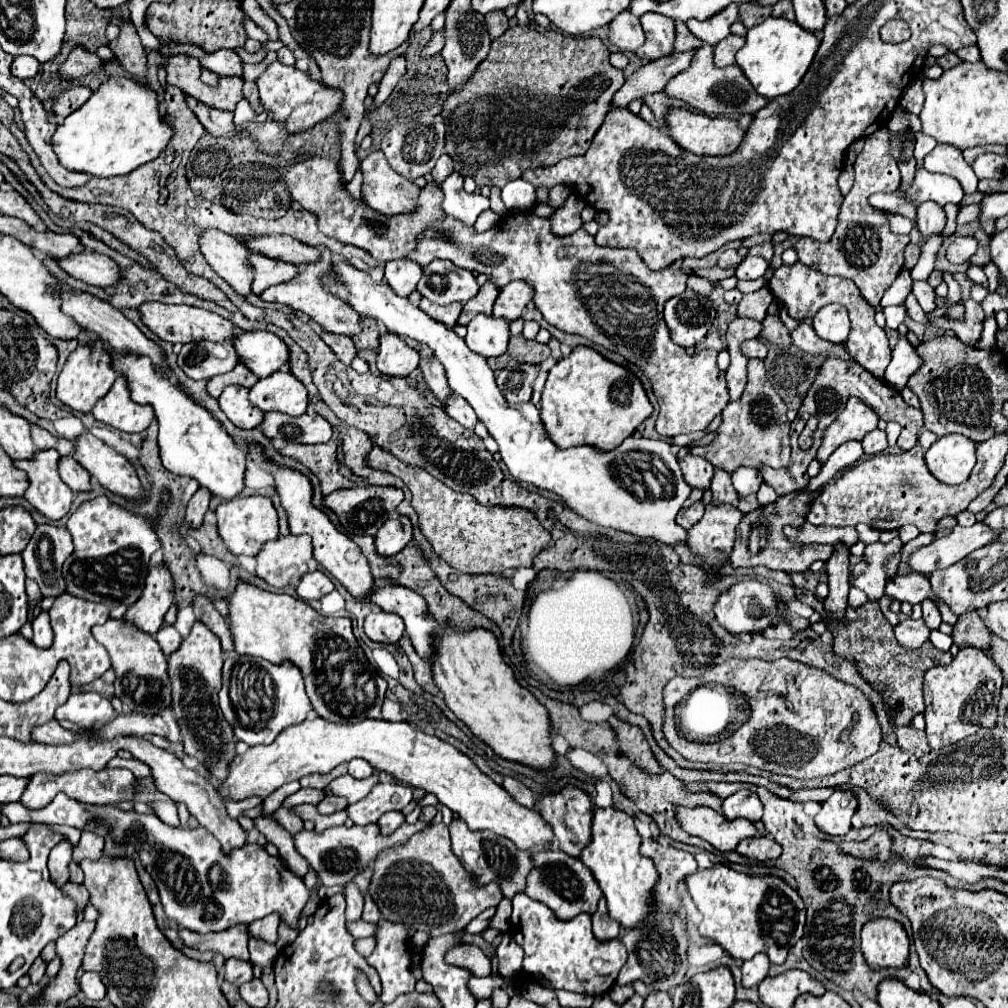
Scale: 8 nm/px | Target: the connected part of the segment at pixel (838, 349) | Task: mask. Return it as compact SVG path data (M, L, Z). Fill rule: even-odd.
M801 322L801 324L791 332L791 338L793 338L793 344L799 346L801 350L805 350L805 352L813 352L813 354L827 356L827 358L841 358L841 360L845 360L845 362L849 362L849 364L855 362L855 360L849 356L847 348L845 348L843 344L837 346L837 344L829 344L829 342L821 340L821 338L813 332L813 328L811 328L809 324L805 324L805 322Z

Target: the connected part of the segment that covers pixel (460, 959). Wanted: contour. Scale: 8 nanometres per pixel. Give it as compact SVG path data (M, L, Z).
M469 942L461 944L461 946L455 946L447 954L447 962L455 964L455 966L461 966L461 968L467 968L479 978L491 974L491 960L481 952L479 946L469 944Z

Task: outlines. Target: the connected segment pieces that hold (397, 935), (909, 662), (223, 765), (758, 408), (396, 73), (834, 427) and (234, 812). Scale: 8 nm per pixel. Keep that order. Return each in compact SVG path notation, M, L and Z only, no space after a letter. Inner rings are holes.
M383 922L375 932L377 946L367 962L379 972L383 992L379 996L381 1002L393 1002L397 996L415 990L415 978L409 970L409 954L407 954L407 936L403 928L391 926L391 922Z
M795 586L795 596L799 602L809 604L813 610L817 610L823 616L823 620L831 622L833 650L839 656L845 656L845 658L855 660L859 664L859 672L863 674L863 678L869 680L883 694L885 704L887 704L887 712L895 724L909 724L917 712L925 710L923 676L933 666L951 664L951 660L953 660L951 652L941 652L929 640L917 650L907 650L907 648L899 646L895 632L893 632L893 626L881 614L879 602L865 602L859 608L847 606L845 616L841 616L841 620L833 620L825 612L823 600L817 598L813 592Z
M195 622L181 646L167 658L169 678L173 686L173 712L181 726L185 752L205 764L213 776L221 782L227 774L227 766L235 756L235 736L229 722L223 720L217 704L217 692L221 688L221 644L217 636L201 622Z
M749 360L747 364L747 386L739 400L729 402L725 406L723 422L719 426L717 438L705 448L693 448L691 454L699 454L707 458L715 468L723 468L733 472L739 466L757 468L757 464L765 464L771 468L785 468L791 460L789 446L789 420L785 416L787 406L773 390L771 382L765 376L763 360Z
M401 56L395 58L395 60L389 64L387 74L383 76L383 80L381 80L381 84L379 84L379 92L377 92L377 96L375 96L373 106L381 104L381 102L391 94L391 90L395 88L395 84L399 82L399 78L401 78L405 72L407 72L407 62L401 60Z
M849 398L845 410L825 428L821 446L817 450L819 462L825 462L847 440L863 440L863 436L875 430L879 424L877 412L861 402L859 398Z
M253 796L253 798L247 798L247 800L241 800L241 802L227 802L227 814L233 818L233 820L237 820L239 816L243 816L243 812L247 812L249 808L253 808L253 806L257 806L261 802L261 798L257 798L257 796Z

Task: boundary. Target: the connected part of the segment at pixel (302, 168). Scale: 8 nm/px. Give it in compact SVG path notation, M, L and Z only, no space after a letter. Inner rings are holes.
M309 158L303 160L285 174L283 178L287 182L287 188L305 210L319 216L319 230L343 244L353 244L357 248L367 250L375 260L389 262L395 258L403 258L411 252L411 248L417 246L419 236L431 232L433 222L445 220L445 212L441 208L443 204L443 190L441 186L433 184L431 178L427 178L427 186L419 194L417 208L409 214L397 214L397 216L381 216L379 212L373 212L365 200L355 200L347 192L347 184L341 180L341 170L333 160L327 158Z

